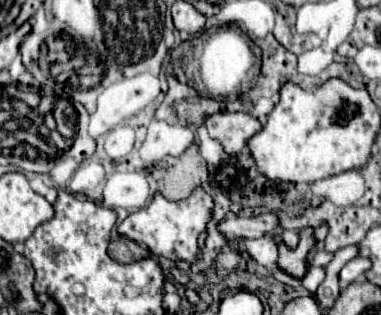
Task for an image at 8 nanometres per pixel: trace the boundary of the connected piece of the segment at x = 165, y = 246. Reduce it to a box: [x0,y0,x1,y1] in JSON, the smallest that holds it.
[118,189,212,261]

